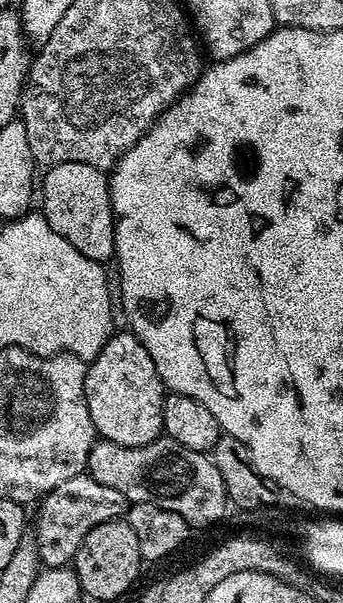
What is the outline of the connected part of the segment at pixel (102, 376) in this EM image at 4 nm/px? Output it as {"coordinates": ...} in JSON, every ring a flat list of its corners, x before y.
{"coordinates":[[114,332,107,344,88,363,85,371,85,399,91,412,93,427,106,442,139,448,162,437,163,404,167,393,155,372,155,360,147,356,147,348,132,332]]}

